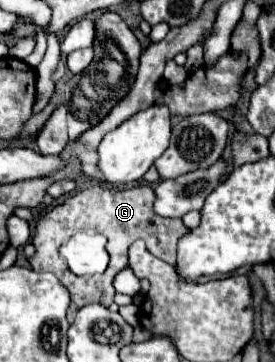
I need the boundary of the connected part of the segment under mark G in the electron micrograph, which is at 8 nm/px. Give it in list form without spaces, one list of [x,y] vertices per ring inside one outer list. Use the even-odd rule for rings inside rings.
[[[99,184],[79,190],[73,196],[69,196],[63,204],[47,210],[35,226],[35,234],[31,238],[31,244],[35,246],[35,254],[29,258],[29,264],[37,272],[53,272],[63,286],[67,286],[71,294],[71,306],[67,312],[67,318],[71,320],[75,312],[87,304],[113,304],[113,278],[119,270],[127,266],[127,250],[137,240],[143,238],[149,251],[158,258],[175,266],[177,256],[177,242],[181,236],[189,232],[189,228],[183,224],[181,218],[161,218],[153,212],[153,200],[155,194],[149,186],[133,186],[133,188],[103,188]],[[73,235],[86,235],[91,239],[105,237],[107,239],[106,250],[109,254],[108,266],[97,278],[91,276],[75,276],[61,253],[61,246],[68,243]]]

